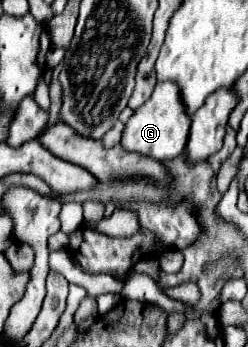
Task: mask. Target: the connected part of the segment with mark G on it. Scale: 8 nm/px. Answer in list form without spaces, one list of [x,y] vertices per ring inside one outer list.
[[[172,81],[158,83],[152,97],[144,105],[140,105],[134,111],[134,115],[128,119],[120,145],[128,153],[140,153],[156,161],[170,161],[172,157],[182,155],[186,147],[188,131],[190,131],[190,117],[186,115],[186,109],[180,101],[180,91]]]

